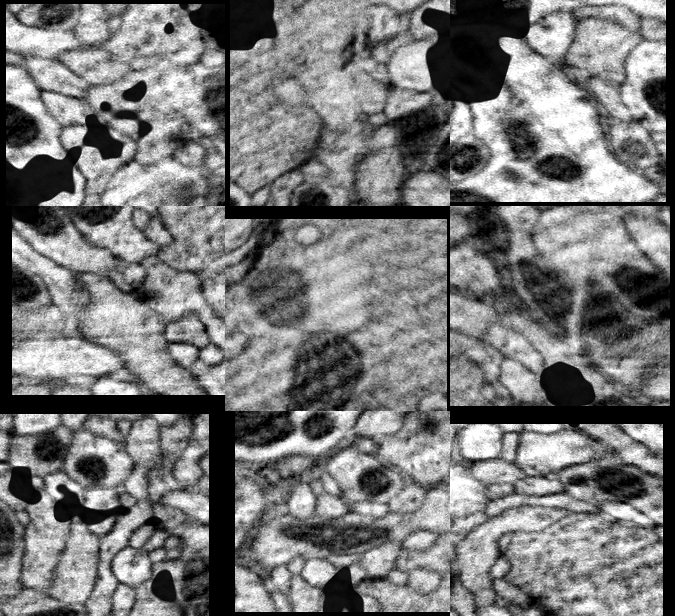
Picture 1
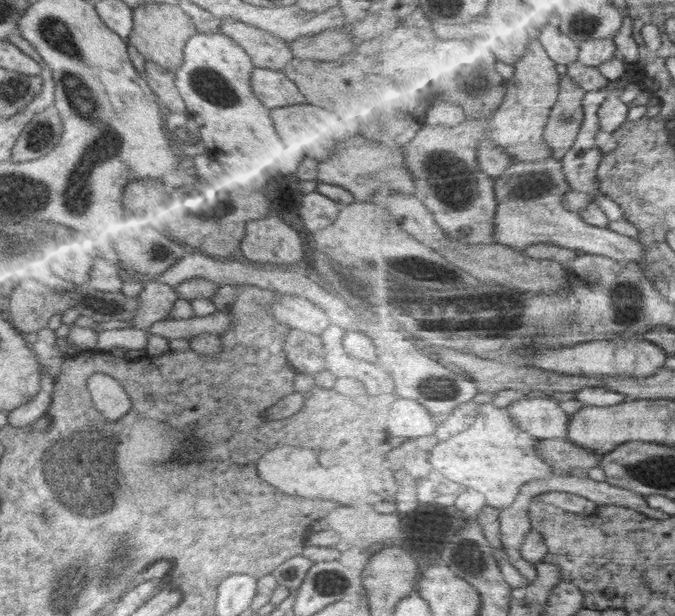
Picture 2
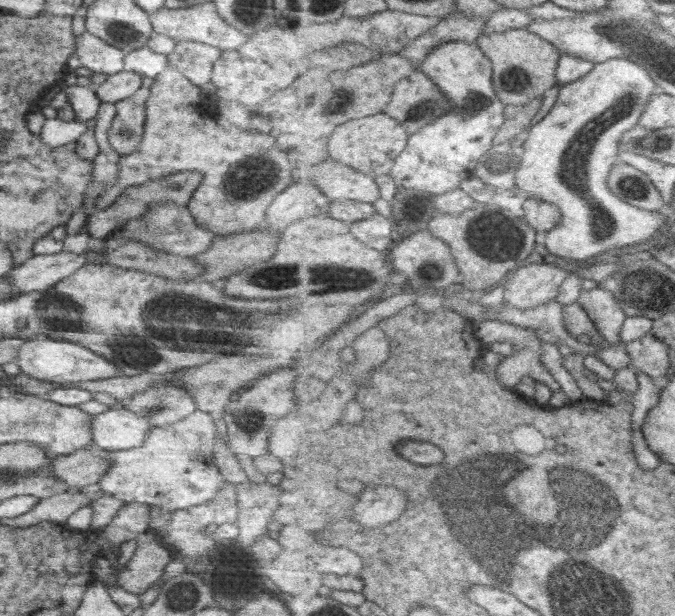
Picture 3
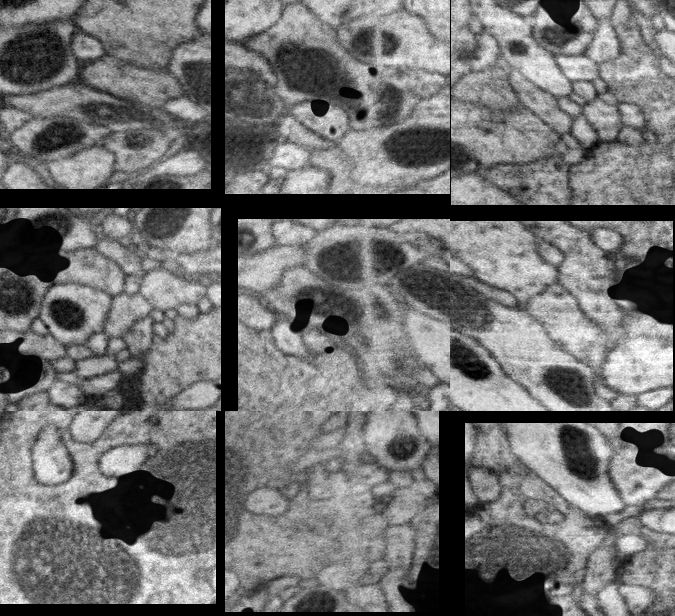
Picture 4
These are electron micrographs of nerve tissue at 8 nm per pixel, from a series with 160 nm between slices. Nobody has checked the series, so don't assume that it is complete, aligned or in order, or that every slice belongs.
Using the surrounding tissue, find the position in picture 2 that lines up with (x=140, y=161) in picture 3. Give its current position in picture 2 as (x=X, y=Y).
(x=550, y=145)

